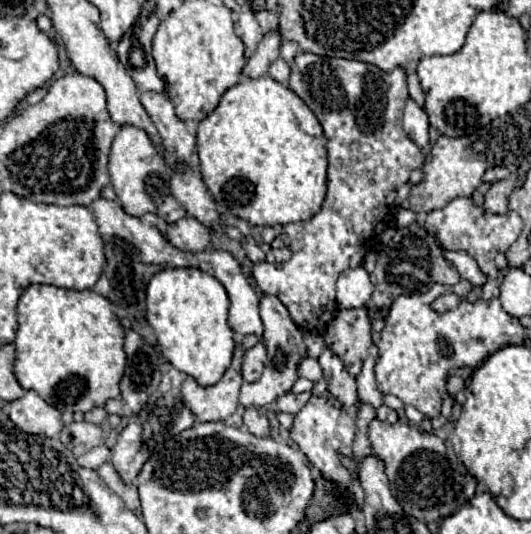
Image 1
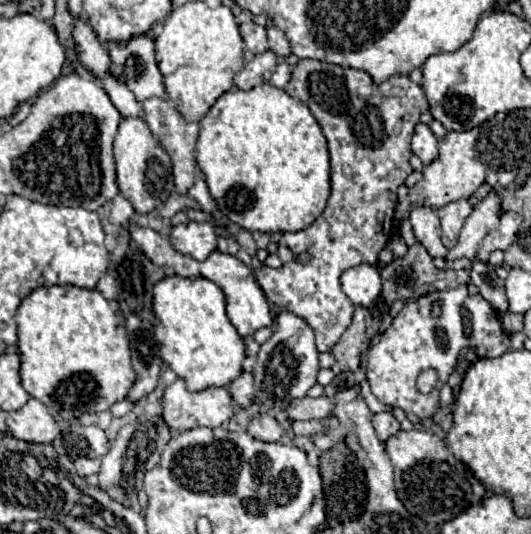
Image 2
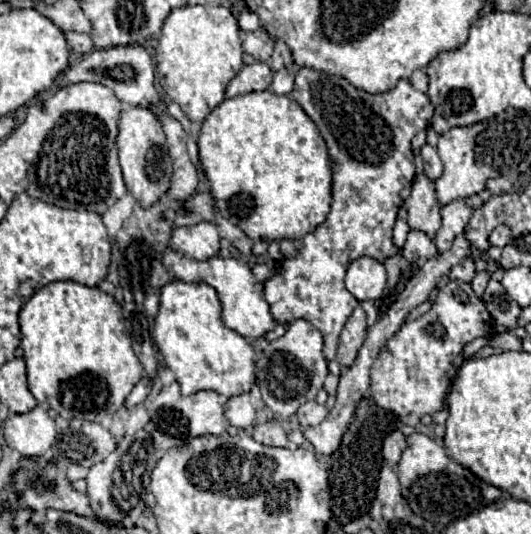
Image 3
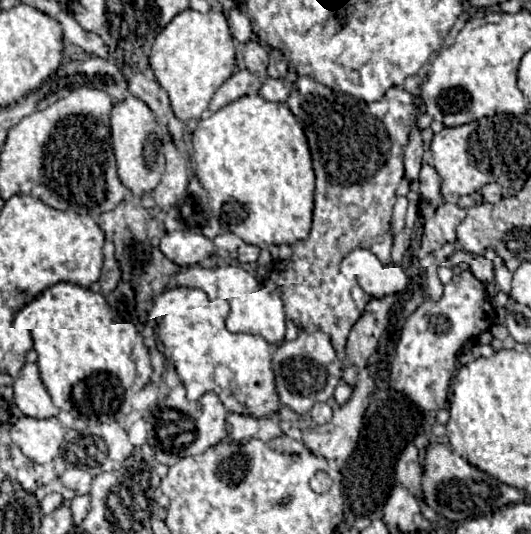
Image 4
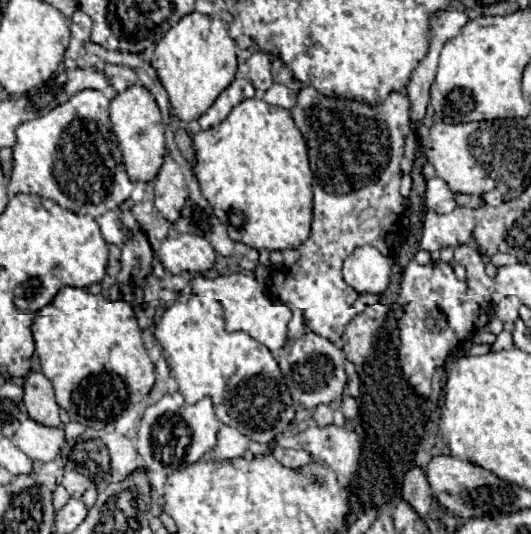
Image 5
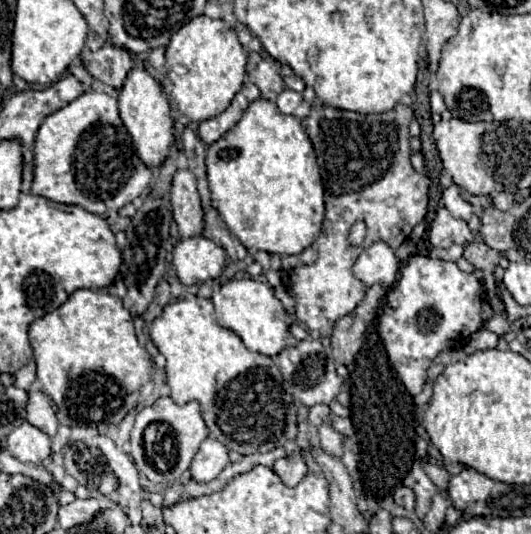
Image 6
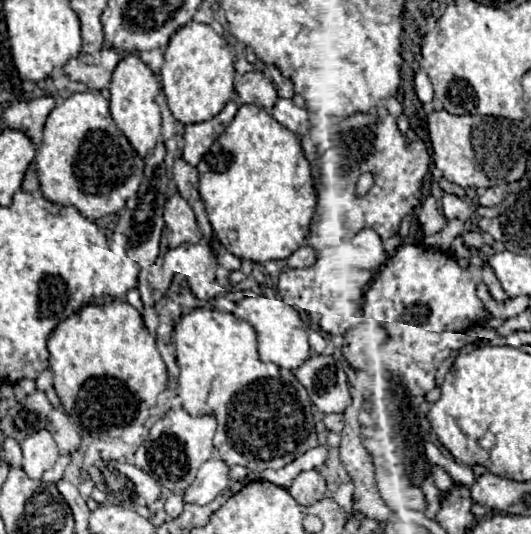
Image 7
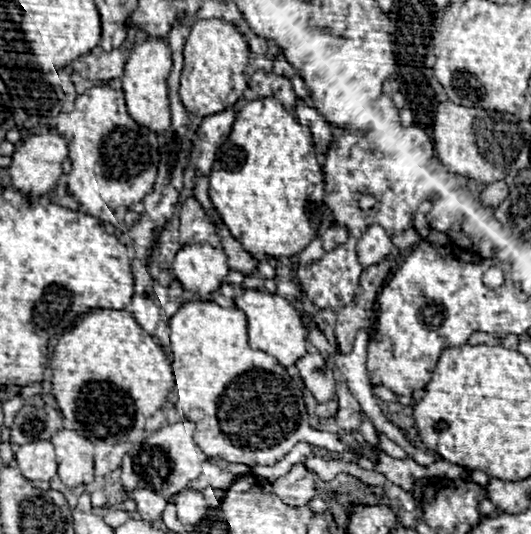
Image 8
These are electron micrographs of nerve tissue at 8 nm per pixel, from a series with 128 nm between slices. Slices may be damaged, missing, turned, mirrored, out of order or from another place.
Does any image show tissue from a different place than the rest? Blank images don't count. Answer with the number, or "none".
none

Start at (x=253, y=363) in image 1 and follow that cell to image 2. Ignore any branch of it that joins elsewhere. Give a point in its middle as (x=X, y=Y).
(x=243, y=390)

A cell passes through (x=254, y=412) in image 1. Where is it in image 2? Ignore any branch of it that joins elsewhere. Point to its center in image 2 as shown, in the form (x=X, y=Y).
(x=265, y=428)

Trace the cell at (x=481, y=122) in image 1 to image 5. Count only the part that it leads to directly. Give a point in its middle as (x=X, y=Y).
(x=479, y=79)

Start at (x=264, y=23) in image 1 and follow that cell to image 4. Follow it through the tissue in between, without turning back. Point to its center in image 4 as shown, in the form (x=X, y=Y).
(x=278, y=69)

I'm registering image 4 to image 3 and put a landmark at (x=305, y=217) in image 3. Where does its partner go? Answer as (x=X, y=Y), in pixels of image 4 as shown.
(x=297, y=218)

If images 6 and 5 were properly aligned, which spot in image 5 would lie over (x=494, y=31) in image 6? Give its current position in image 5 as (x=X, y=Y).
(x=486, y=32)

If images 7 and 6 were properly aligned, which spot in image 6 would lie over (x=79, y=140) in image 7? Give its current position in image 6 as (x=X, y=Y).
(x=91, y=137)

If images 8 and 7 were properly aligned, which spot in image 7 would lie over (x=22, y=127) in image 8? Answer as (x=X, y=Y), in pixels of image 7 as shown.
(x=1, y=115)

